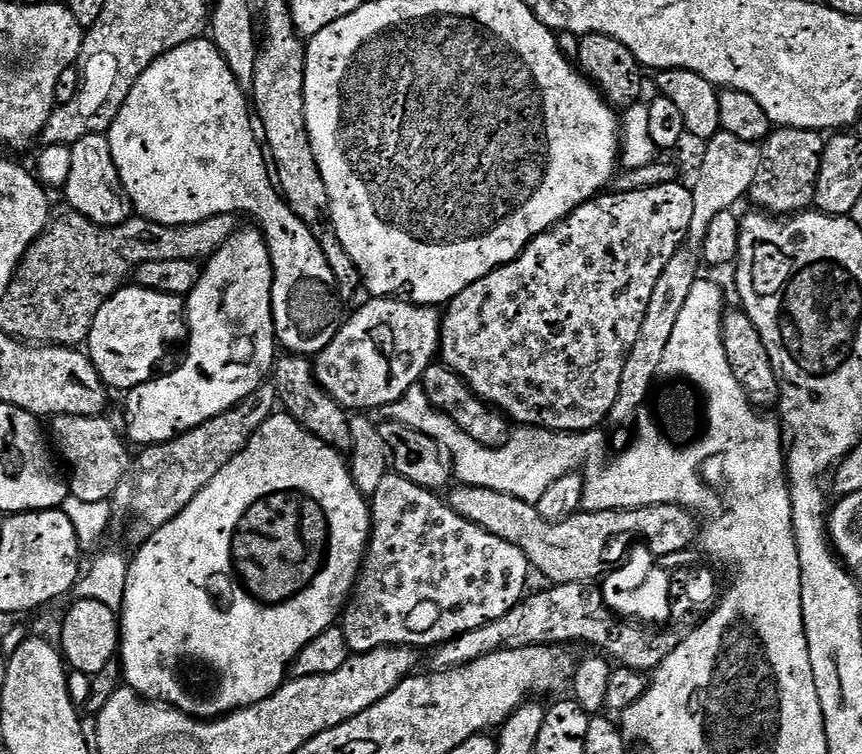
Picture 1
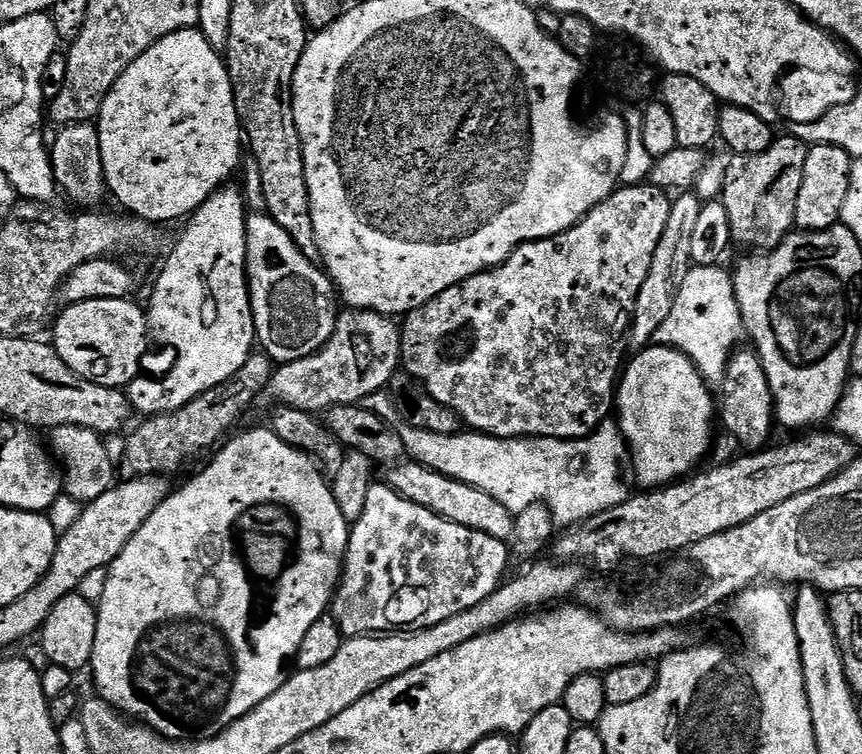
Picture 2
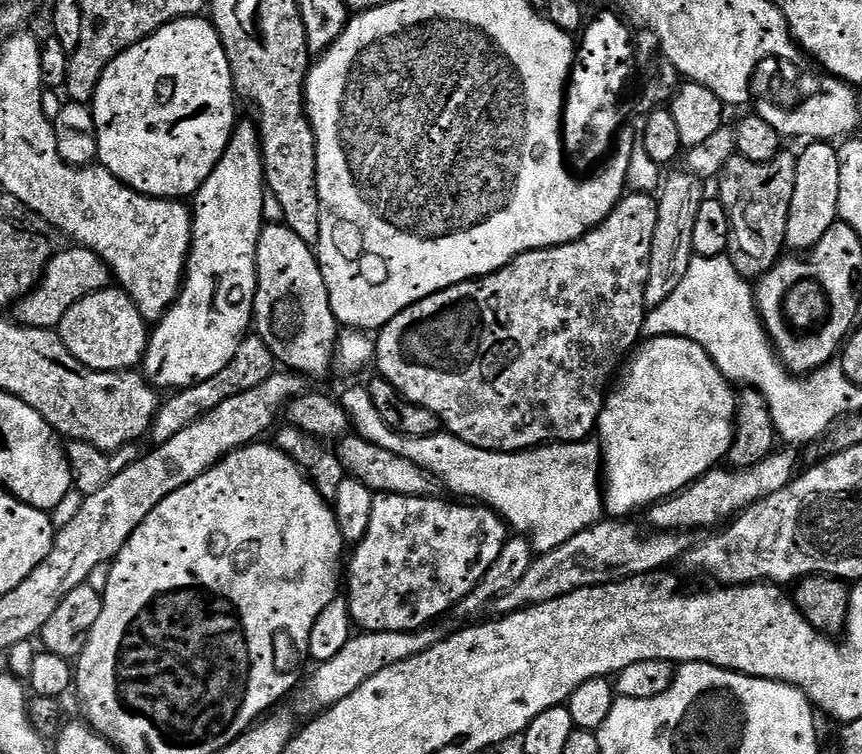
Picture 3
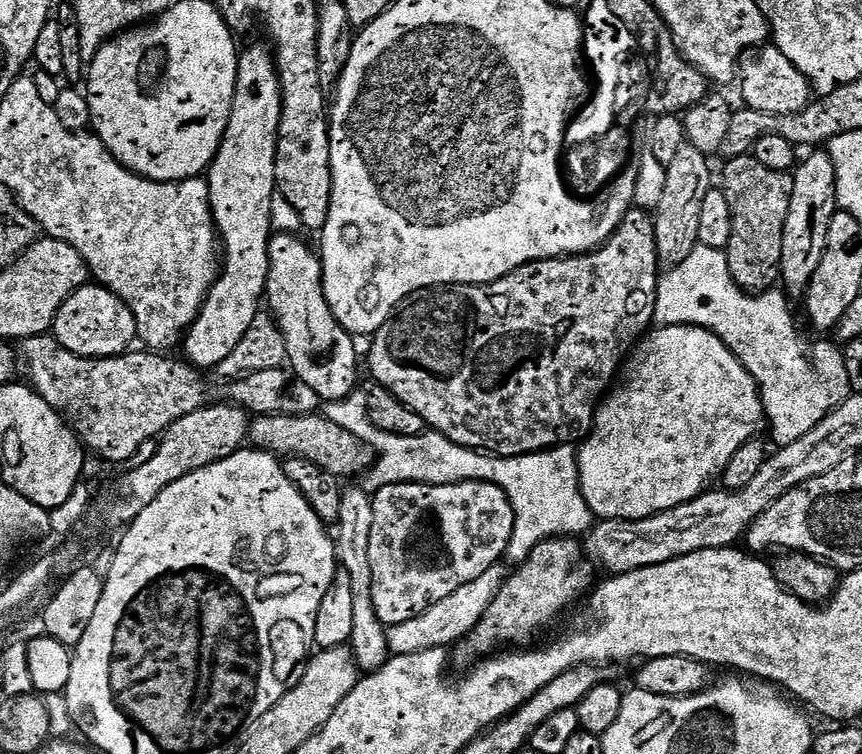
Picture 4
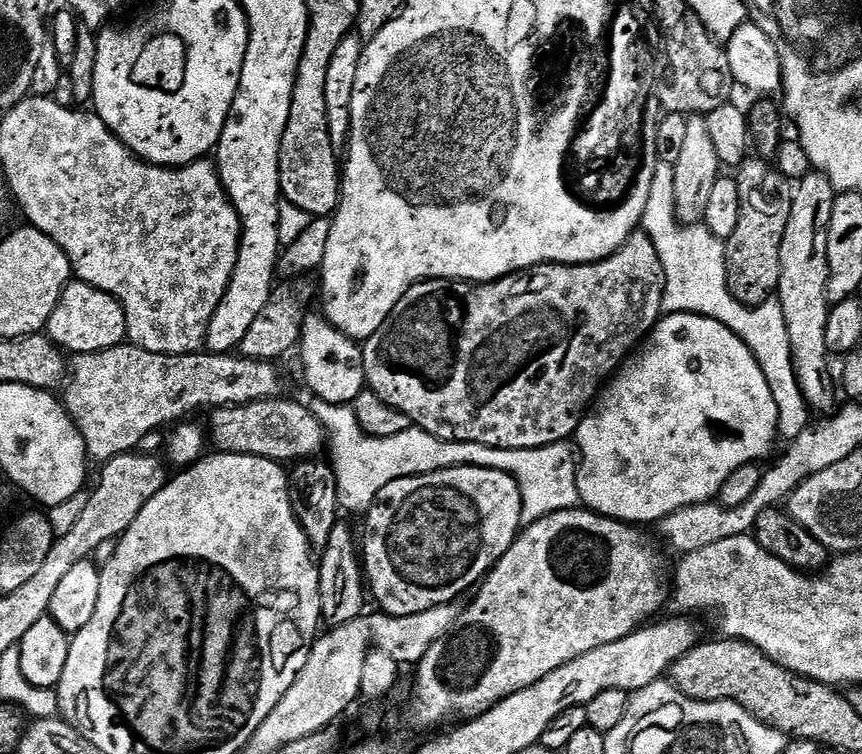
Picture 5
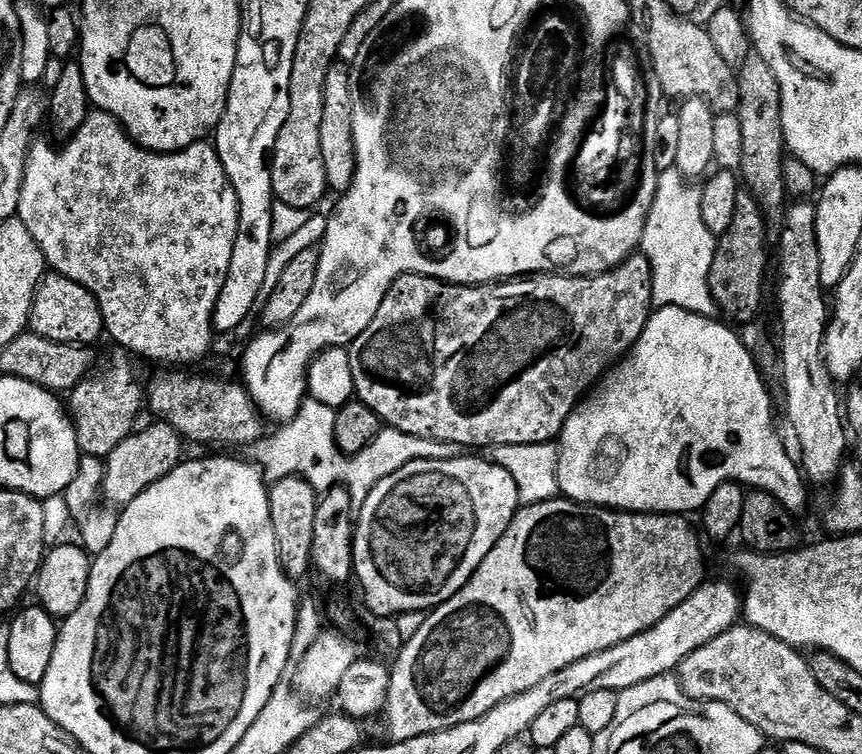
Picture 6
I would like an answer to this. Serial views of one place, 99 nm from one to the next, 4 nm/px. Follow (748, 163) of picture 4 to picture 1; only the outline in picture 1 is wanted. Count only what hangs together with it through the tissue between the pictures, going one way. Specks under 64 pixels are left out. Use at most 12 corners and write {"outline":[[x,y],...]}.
{"outline":[[808,128],[763,141],[750,200],[799,214],[816,198],[825,143]]}

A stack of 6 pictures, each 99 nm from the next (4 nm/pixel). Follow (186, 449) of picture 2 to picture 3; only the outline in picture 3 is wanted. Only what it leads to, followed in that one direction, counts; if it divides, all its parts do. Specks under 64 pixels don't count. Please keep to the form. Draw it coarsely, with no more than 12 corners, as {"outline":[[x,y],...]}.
{"outline":[[249,335],[214,378],[177,391],[152,421],[151,443],[226,398],[266,382],[278,368],[266,341]]}

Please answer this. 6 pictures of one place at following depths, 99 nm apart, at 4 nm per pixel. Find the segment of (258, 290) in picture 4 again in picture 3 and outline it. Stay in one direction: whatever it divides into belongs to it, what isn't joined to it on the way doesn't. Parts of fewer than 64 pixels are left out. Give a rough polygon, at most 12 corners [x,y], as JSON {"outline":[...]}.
{"outline":[[237,123],[194,197],[155,385],[214,378],[258,304],[264,149]]}

